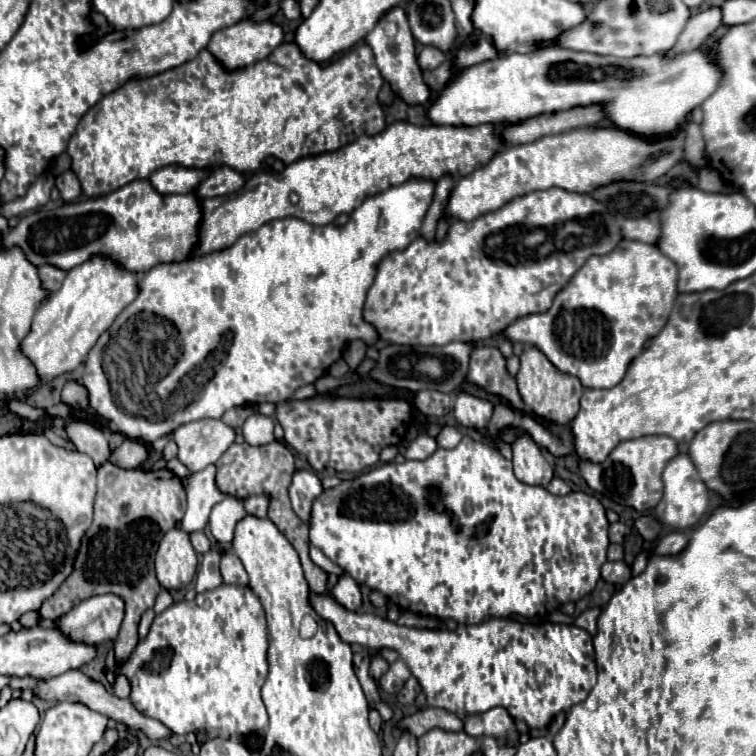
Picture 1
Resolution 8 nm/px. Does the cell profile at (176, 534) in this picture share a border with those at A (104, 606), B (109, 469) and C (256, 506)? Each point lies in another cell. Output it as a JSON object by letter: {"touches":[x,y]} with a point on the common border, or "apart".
{"A":"apart","B":{"touches":[153,565]},"C":"apart"}

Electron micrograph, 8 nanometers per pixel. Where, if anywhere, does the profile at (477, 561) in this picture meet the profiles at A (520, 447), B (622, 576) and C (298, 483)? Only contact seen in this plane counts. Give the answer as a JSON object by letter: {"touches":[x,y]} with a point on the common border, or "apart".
{"A":{"touches":[523,481]},"B":{"touches":[600,569]},"C":{"touches":[311,504]}}

